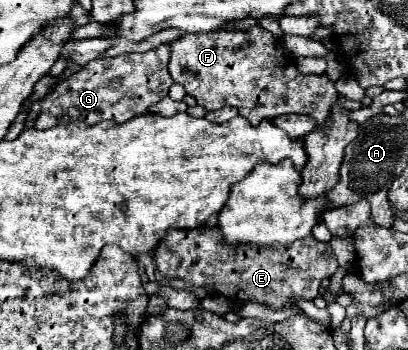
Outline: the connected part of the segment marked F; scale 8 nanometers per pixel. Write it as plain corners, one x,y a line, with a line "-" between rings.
255,25
247,33
243,31
217,31
217,33
193,33
171,43
169,73
175,83
183,85
187,95
197,99
197,105
213,111
223,105
239,109
239,115
247,117
251,125
263,119
273,119
285,113
311,115
319,125
329,119
329,109
337,101
339,93
329,77
301,75
293,57
281,47
281,41

